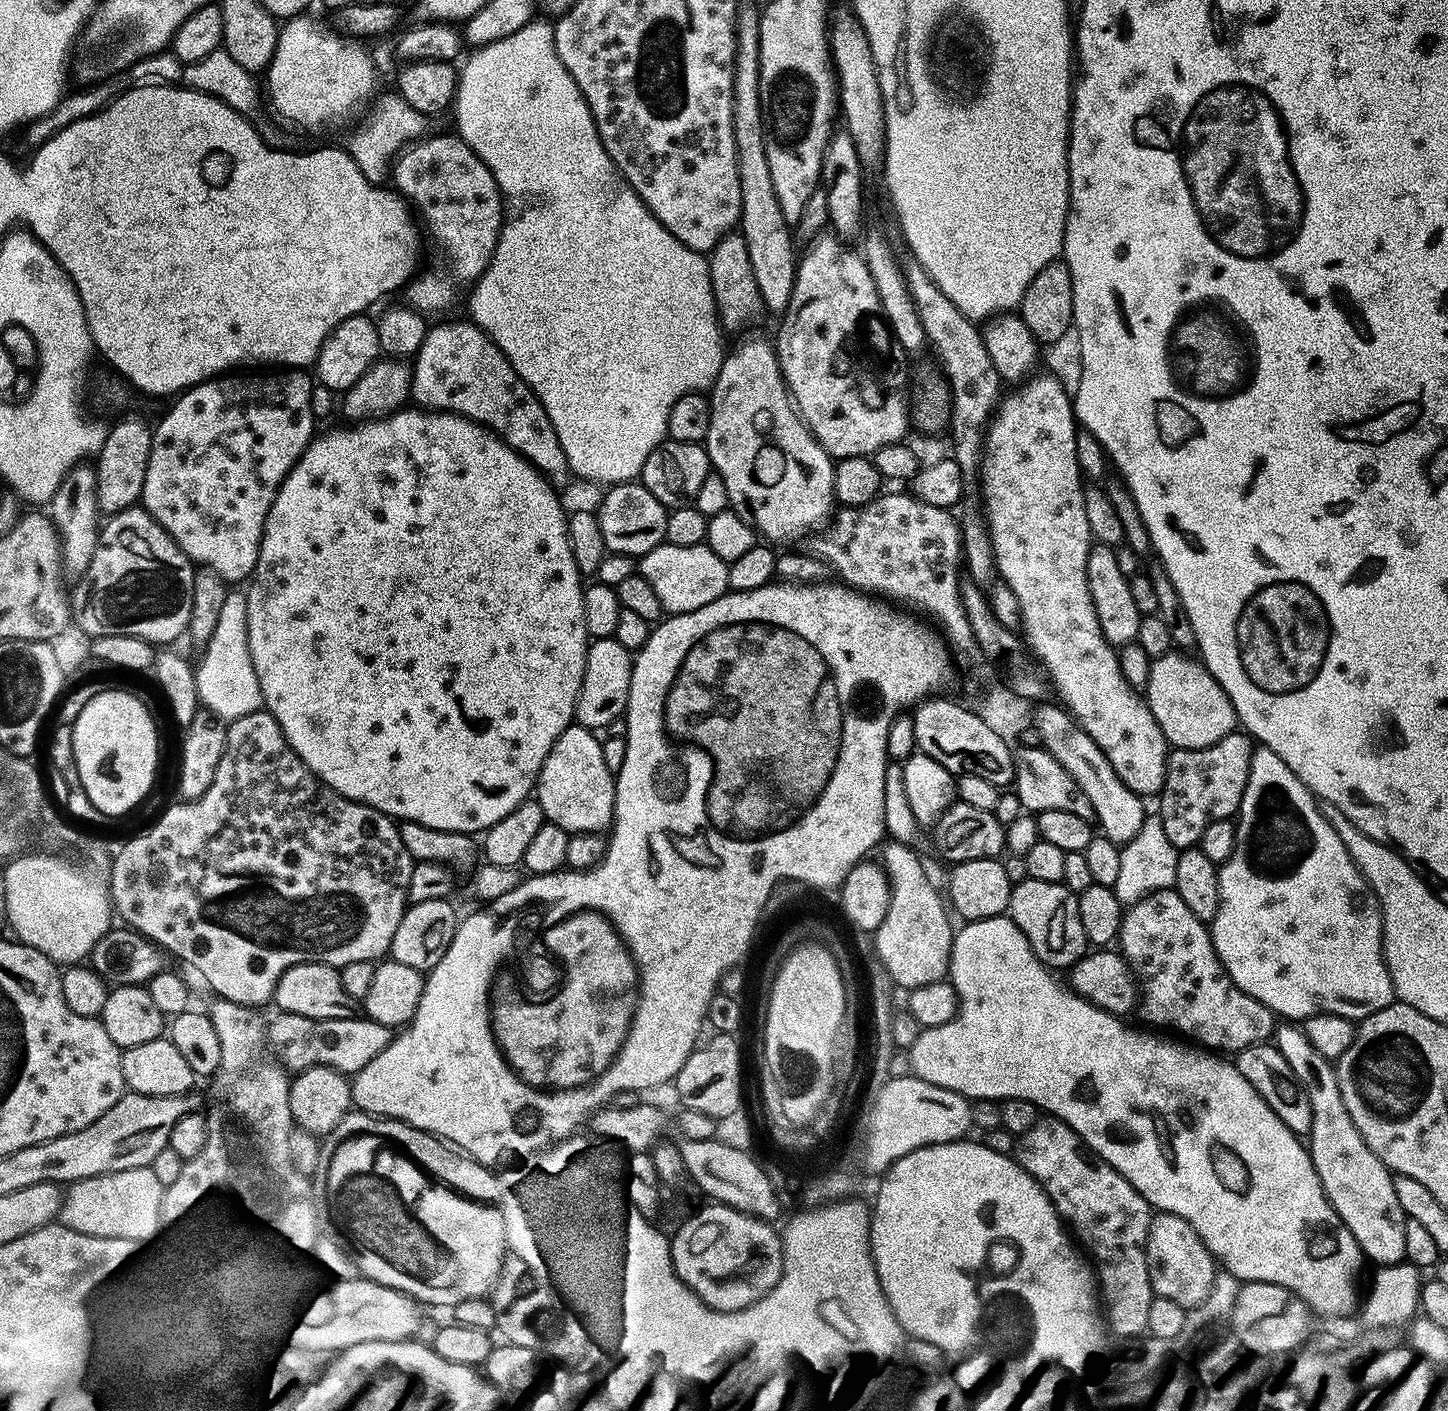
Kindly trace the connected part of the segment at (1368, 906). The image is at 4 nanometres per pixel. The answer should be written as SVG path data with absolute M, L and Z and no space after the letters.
M1260 746L1253 751L1250 762L1250 778L1246 782L1240 811L1236 813L1234 823L1236 826L1234 850L1230 854L1230 858L1226 858L1226 862L1219 865L1220 901L1216 917L1210 921L1214 950L1234 983L1243 992L1250 994L1250 998L1262 1002L1277 1017L1282 1016L1280 1018L1288 1022L1303 1022L1319 1012L1338 1014L1345 1016L1350 1021L1359 1022L1370 1014L1390 1006L1394 1002L1394 993L1392 979L1384 961L1382 918L1376 895L1372 893L1368 883L1364 881L1364 875L1350 858L1350 854L1346 850L1342 838L1338 838L1334 826L1330 826L1330 822L1326 822L1326 818L1322 818L1319 803L1312 795L1312 791L1297 778L1294 770L1290 770L1290 766L1286 766L1286 762L1282 762L1282 758L1278 758L1278 754L1274 754L1274 750Z

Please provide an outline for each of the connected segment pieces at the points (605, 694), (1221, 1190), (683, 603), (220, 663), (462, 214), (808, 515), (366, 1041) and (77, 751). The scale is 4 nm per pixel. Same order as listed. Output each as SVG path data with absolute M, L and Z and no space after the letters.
M596 638L589 643L582 686L576 699L575 723L579 724L582 728L604 730L608 723L614 721L614 718L618 718L627 713L633 663L633 653L628 652L626 646L622 646L622 642L618 642L615 638Z
M1007 915L995 916L994 918L986 918L985 920L974 920L963 925L964 929L957 931L952 938L952 963L950 965L950 979L953 986L956 988L956 999L958 1007L956 1016L950 1022L946 1022L942 1026L934 1026L933 1028L925 1028L921 1031L920 1036L913 1042L910 1049L912 1055L911 1071L918 1078L922 1078L926 1082L930 1082L934 1086L942 1086L946 1090L954 1090L958 1094L968 1097L969 1101L975 1102L978 1100L995 1100L1003 1102L1006 1100L1025 1100L1033 1104L1041 1113L1047 1114L1049 1117L1061 1120L1069 1124L1075 1132L1080 1135L1080 1139L1085 1144L1090 1145L1101 1158L1110 1166L1114 1166L1114 1170L1118 1170L1118 1174L1122 1174L1126 1178L1126 1182L1130 1182L1130 1186L1134 1186L1134 1190L1138 1190L1138 1194L1142 1194L1142 1198L1146 1198L1153 1209L1162 1212L1173 1212L1182 1218L1186 1218L1186 1222L1190 1222L1190 1226L1194 1226L1194 1230L1198 1234L1198 1238L1202 1238L1202 1242L1208 1249L1211 1250L1213 1257L1222 1265L1223 1271L1234 1274L1241 1282L1249 1280L1257 1280L1258 1282L1274 1282L1278 1286L1286 1286L1294 1294L1298 1294L1308 1303L1309 1308L1313 1313L1324 1316L1348 1316L1357 1311L1358 1296L1356 1300L1356 1279L1360 1276L1360 1271L1366 1265L1366 1257L1364 1252L1358 1246L1358 1242L1354 1238L1354 1234L1350 1234L1350 1230L1342 1222L1342 1218L1338 1216L1334 1210L1334 1206L1329 1202L1328 1197L1324 1195L1324 1187L1318 1178L1318 1174L1312 1165L1312 1153L1308 1151L1305 1141L1297 1136L1295 1132L1291 1132L1286 1126L1286 1122L1282 1122L1282 1118L1278 1118L1278 1114L1274 1114L1274 1110L1270 1110L1270 1106L1266 1106L1266 1102L1262 1098L1262 1094L1258 1094L1258 1090L1254 1090L1254 1086L1250 1086L1250 1082L1246 1082L1246 1078L1242 1078L1242 1074L1238 1074L1235 1063L1231 1059L1225 1058L1220 1054L1213 1054L1209 1049L1203 1046L1193 1046L1188 1042L1181 1042L1179 1039L1167 1040L1167 1035L1157 1034L1152 1030L1144 1030L1148 1032L1139 1032L1136 1028L1131 1028L1119 1016L1113 1016L1112 1013L1102 1010L1098 1006L1090 1003L1085 996L1079 996L1078 993L1072 991L1067 983L1059 984L1055 980L1053 973L1050 971L1047 964L1036 957L1034 950L1030 946L1030 942L1026 942L1026 938L1022 934L1022 930L1018 930L1018 926Z
M704 542L690 546L662 543L639 557L638 572L658 593L658 602L662 602L668 614L693 612L729 591L728 564L718 558L718 554L714 554L714 550L710 550Z
M240 590L229 591L222 606L218 626L210 634L208 644L203 645L204 657L195 665L199 703L225 722L242 718L251 712L261 711L264 699L258 686L258 674L254 674L254 662L250 658L250 646L246 634L247 595Z
M425 135L419 140L412 141L407 148L403 148L399 156L392 161L390 169L390 180L393 180L391 183L395 191L399 192L414 209L415 215L422 221L427 239L429 236L436 247L433 272L421 271L402 292L402 296L408 299L405 301L421 314L444 312L451 304L456 304L459 300L461 303L465 299L466 293L480 279L488 268L488 263L492 261L492 252L500 237L500 230L506 223L505 197L501 196L494 174L482 162L482 158L478 158L475 150L465 140L460 139L459 135L432 135Z
M752 336L742 341L733 352L731 349L711 386L710 401L712 417L706 439L708 458L722 482L726 482L731 511L737 512L773 545L792 544L807 532L818 531L836 504L834 461L812 437L811 430L796 411L795 403L788 395L788 385L784 382L773 341Z
M280 1012L268 1024L269 1041L280 1047L280 1063L296 1074L317 1066L334 1068L345 1074L361 1072L367 1064L374 1062L374 1058L378 1058L378 1054L382 1054L382 1050L386 1050L393 1035L393 1029L367 1018L319 1020L306 1018L302 1014Z
M112 688L92 696L80 708L76 721L70 724L74 738L74 762L78 766L78 778L86 790L86 798L94 802L101 817L124 816L144 800L144 795L156 780L156 763L160 760L160 740L156 737L156 724L148 708L136 696Z

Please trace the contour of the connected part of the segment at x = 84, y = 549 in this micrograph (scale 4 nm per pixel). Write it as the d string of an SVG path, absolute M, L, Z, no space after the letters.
M91 463L76 464L54 490L52 499L46 505L47 515L52 517L52 524L60 533L60 551L62 564L75 574L82 574L90 566L90 558L94 558L98 529L102 524L102 513L98 502L98 486L96 485L96 470Z

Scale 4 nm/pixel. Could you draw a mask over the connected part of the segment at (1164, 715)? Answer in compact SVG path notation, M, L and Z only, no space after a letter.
M1173 650L1165 656L1155 657L1149 666L1149 678L1146 685L1146 699L1148 709L1154 714L1156 724L1162 734L1168 739L1172 748L1205 748L1222 738L1226 734L1237 731L1238 721L1236 711L1222 686L1208 673L1199 659L1193 658L1183 651Z

